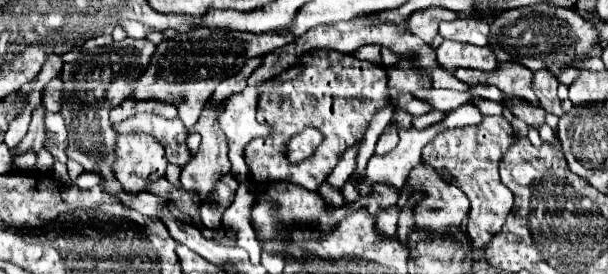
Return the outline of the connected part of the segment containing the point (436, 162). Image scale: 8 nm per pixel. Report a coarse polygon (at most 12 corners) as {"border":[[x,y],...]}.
{"border":[[502,116],[444,130],[422,162],[470,200],[466,234],[484,250],[512,192],[498,164],[514,144]]}

